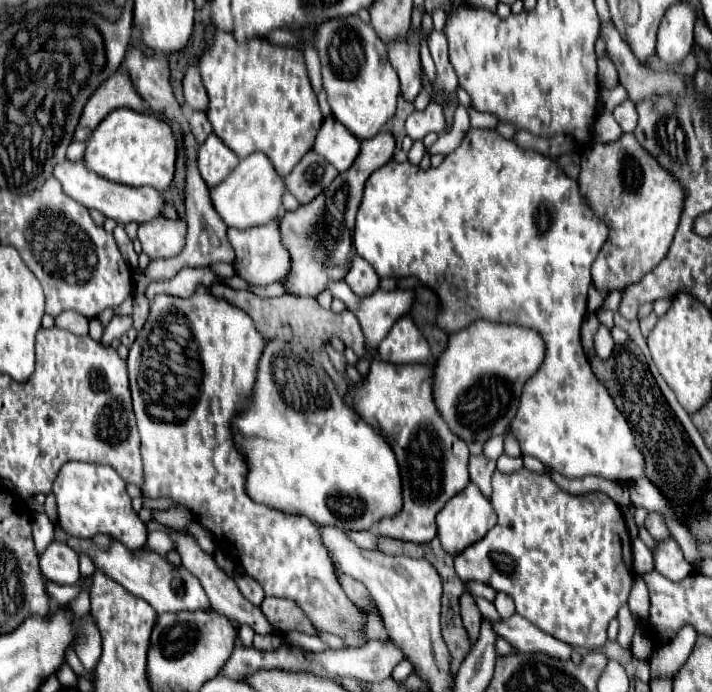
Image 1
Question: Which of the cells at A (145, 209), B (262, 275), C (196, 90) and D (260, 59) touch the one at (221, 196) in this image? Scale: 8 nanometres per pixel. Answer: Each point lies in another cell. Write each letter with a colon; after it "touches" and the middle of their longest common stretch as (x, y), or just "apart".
A: apart
B: touches (254, 225)
C: apart
D: touches (267, 158)

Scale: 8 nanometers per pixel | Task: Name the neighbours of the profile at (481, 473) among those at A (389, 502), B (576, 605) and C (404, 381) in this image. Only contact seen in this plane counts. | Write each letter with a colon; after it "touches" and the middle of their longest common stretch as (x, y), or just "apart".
A: apart
B: touches (491, 483)
C: touches (467, 468)

